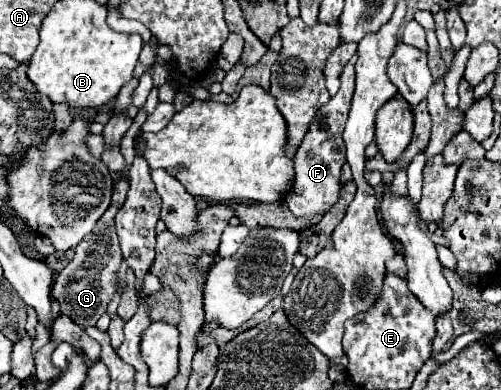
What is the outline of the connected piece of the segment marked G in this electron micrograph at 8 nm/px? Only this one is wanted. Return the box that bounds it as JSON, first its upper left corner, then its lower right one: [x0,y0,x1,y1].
[53,178,129,326]

